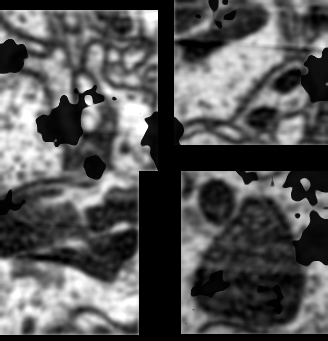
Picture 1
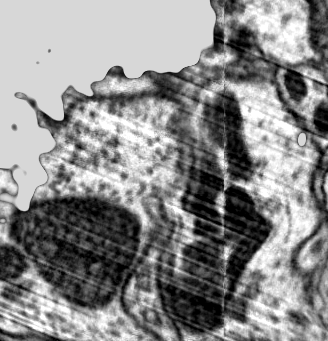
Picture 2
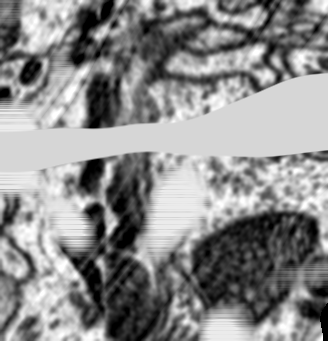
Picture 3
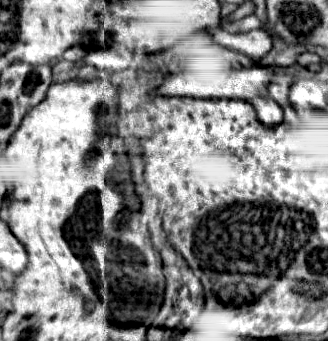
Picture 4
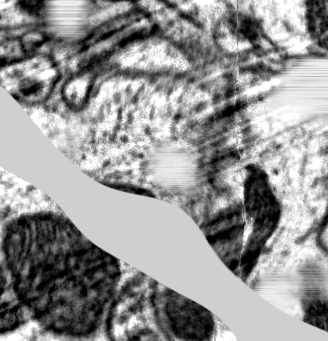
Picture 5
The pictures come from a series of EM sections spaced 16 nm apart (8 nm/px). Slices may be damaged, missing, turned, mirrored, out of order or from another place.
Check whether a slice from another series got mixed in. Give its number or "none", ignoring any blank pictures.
none

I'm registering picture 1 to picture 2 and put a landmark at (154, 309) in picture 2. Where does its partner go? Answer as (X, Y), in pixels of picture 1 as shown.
(2, 188)

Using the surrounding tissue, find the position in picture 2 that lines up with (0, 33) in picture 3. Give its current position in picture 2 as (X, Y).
(326, 38)

